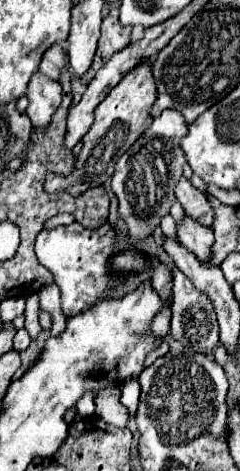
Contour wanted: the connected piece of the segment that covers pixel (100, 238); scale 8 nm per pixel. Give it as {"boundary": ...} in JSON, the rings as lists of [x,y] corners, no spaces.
{"boundary":[[[109,221],[95,231],[85,229],[79,223],[73,223],[67,227],[55,227],[49,231],[43,229],[37,235],[37,243],[35,243],[37,259],[41,261],[41,265],[45,265],[53,273],[53,279],[61,289],[61,309],[67,317],[85,313],[99,299],[121,299],[123,293],[133,291],[143,281],[149,281],[153,291],[159,293],[159,297],[163,301],[171,299],[173,275],[171,275],[169,267],[163,261],[159,261],[157,255],[147,255],[149,267],[143,269],[141,273],[119,275],[117,271],[113,271],[111,261],[119,253],[115,241],[117,241],[117,231]]]}

